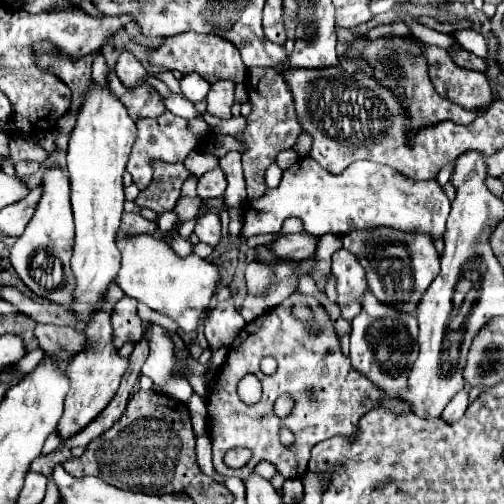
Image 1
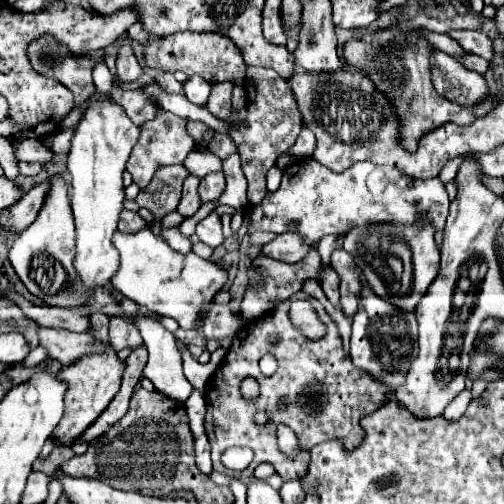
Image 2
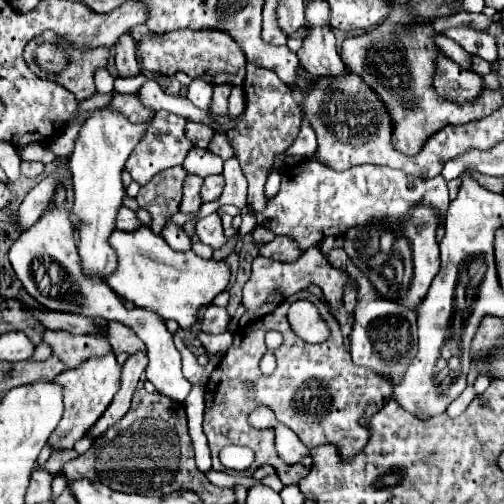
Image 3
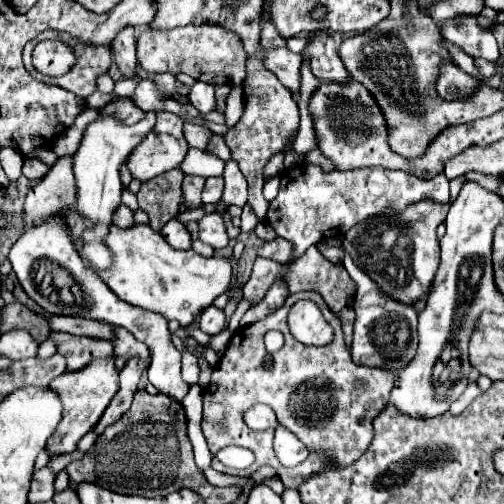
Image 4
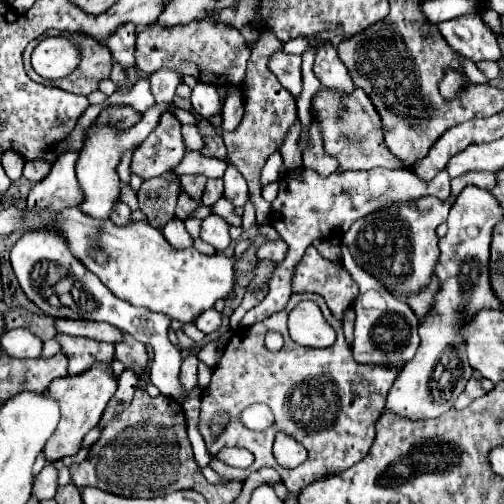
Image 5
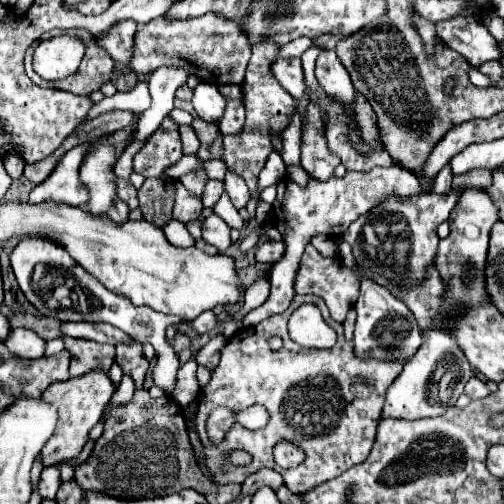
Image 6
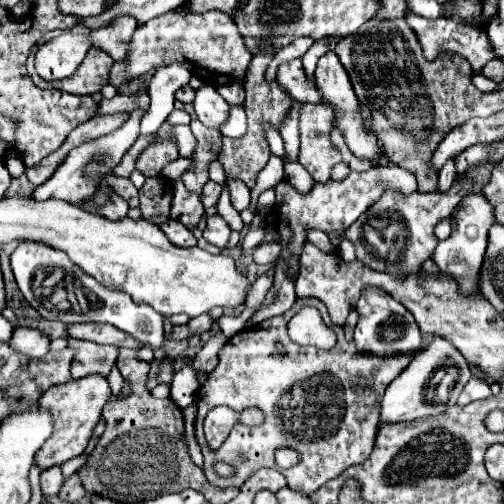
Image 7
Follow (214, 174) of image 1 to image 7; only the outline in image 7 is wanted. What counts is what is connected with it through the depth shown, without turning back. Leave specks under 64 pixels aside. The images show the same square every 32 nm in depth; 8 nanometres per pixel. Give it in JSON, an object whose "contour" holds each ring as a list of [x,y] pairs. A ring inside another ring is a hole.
{"contour":[[[208,180],[206,186],[204,186],[204,190],[202,190],[202,196],[200,196],[204,208],[216,206],[216,202],[218,202],[218,198],[220,198],[220,192],[222,192],[222,184]]]}

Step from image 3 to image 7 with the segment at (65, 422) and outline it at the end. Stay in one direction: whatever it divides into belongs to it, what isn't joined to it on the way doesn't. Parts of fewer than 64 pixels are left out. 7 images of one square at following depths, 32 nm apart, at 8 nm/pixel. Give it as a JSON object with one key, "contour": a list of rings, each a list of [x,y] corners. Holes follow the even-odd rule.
{"contour":[[[100,374],[70,380],[66,384],[58,384],[58,386],[52,386],[50,390],[46,390],[40,398],[40,404],[50,408],[52,412],[56,412],[56,424],[54,424],[52,436],[44,442],[44,446],[36,454],[36,464],[42,470],[46,470],[50,466],[56,466],[56,464],[62,464],[70,458],[80,456],[84,452],[94,426],[98,424],[98,420],[102,416],[102,408],[110,400],[110,396],[112,396],[110,384]]]}

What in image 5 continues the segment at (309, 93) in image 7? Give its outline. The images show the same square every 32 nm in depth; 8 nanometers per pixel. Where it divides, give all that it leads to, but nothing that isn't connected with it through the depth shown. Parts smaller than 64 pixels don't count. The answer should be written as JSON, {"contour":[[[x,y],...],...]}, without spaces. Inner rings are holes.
{"contour":[[[284,50],[274,52],[268,60],[268,68],[276,74],[280,84],[292,94],[300,96],[302,92],[302,74],[300,74],[300,62],[302,56],[298,54],[288,54]]]}

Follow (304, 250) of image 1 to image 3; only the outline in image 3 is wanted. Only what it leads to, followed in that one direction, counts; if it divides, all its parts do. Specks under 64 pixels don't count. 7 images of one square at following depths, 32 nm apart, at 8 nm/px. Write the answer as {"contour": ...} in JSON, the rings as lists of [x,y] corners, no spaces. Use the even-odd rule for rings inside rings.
{"contour":[[[276,236],[272,242],[260,246],[260,256],[266,256],[278,262],[292,262],[300,258],[300,254],[302,254],[300,246],[296,244],[296,240],[288,236]]]}

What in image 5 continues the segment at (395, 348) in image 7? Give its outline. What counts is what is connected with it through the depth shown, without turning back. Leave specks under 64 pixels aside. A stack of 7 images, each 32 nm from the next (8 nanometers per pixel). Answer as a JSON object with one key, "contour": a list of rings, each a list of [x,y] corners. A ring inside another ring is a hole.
{"contour":[[[358,282],[358,286],[360,286],[358,298],[352,304],[356,312],[352,342],[354,360],[360,364],[384,364],[390,368],[402,368],[406,362],[414,358],[416,348],[420,344],[416,314],[406,302],[394,298],[380,284]]]}

